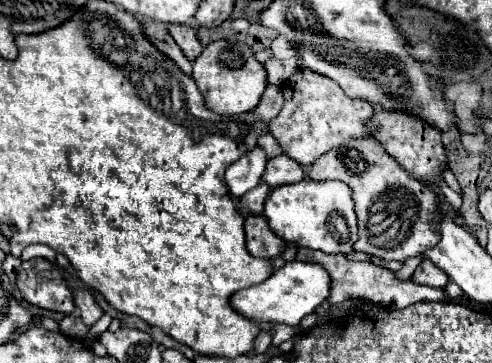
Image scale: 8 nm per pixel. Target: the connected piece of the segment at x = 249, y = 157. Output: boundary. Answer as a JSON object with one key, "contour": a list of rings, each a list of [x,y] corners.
{"contour":[[[256,146],[254,150],[248,150],[238,162],[234,162],[224,176],[230,194],[238,198],[248,190],[252,190],[264,174],[266,160],[268,160],[266,152],[260,146]]]}

